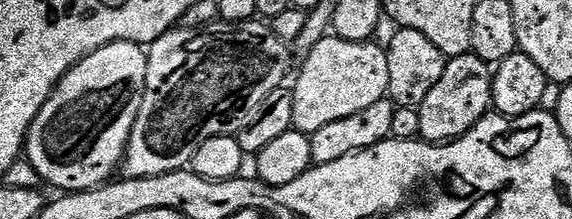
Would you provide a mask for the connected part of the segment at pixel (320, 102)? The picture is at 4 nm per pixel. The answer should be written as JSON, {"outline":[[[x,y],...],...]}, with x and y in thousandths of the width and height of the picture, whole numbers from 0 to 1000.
{"outline":[[[573,155],[547,210],[528,269],[530,315],[516,365],[512,447],[512,584],[517,603],[547,607],[575,557],[596,557],[610,521],[624,521],[677,438],[680,265],[656,192],[610,192]]]}

